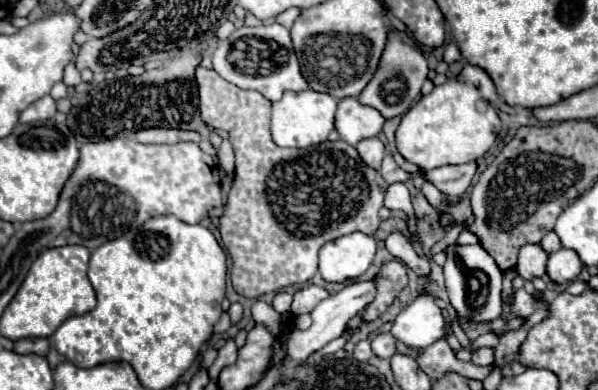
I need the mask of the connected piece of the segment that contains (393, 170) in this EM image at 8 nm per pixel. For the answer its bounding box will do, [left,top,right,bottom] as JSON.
[380,154,412,184]

